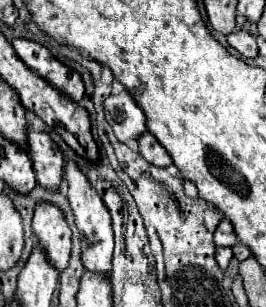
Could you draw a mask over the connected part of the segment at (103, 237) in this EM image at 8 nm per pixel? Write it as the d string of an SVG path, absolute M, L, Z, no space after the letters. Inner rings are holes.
M68 162L66 172L68 180L68 200L76 218L76 226L80 232L80 242L82 242L82 264L84 270L90 272L100 272L100 274L110 274L112 268L112 250L114 250L114 236L112 236L112 222L110 222L110 212L106 204L98 198L96 190L92 190L88 178L76 168L76 164Z

